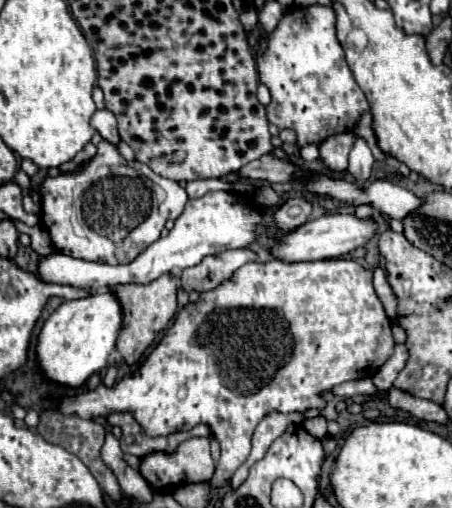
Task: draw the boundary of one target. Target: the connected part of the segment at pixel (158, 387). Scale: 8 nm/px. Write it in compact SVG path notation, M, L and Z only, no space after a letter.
M272 259L268 263L246 263L244 267L234 271L234 275L228 281L220 283L212 291L200 293L200 299L196 303L188 303L186 307L182 307L176 313L176 319L174 319L172 327L166 331L166 335L162 337L162 341L154 347L154 351L144 359L144 363L134 373L126 375L114 387L106 387L104 383L100 383L94 391L78 393L70 399L64 399L58 409L66 415L78 415L82 419L98 419L98 417L104 417L110 413L132 413L134 419L144 429L144 433L150 437L186 431L186 429L192 429L196 425L208 425L212 435L218 439L220 449L222 449L220 463L216 467L214 477L210 479L210 489L218 489L218 487L226 487L230 483L230 477L234 475L234 471L246 463L250 449L252 449L250 443L252 443L254 429L270 411L304 411L310 407L324 409L326 407L326 401L322 397L324 393L332 391L332 387L336 387L344 381L372 377L380 369L380 365L390 357L392 349L394 349L394 339L390 333L390 319L386 317L384 307L374 293L372 271L362 267L360 263L356 263L352 259L324 259L324 261L310 261L310 263L294 263L294 265L286 265L278 259Z

